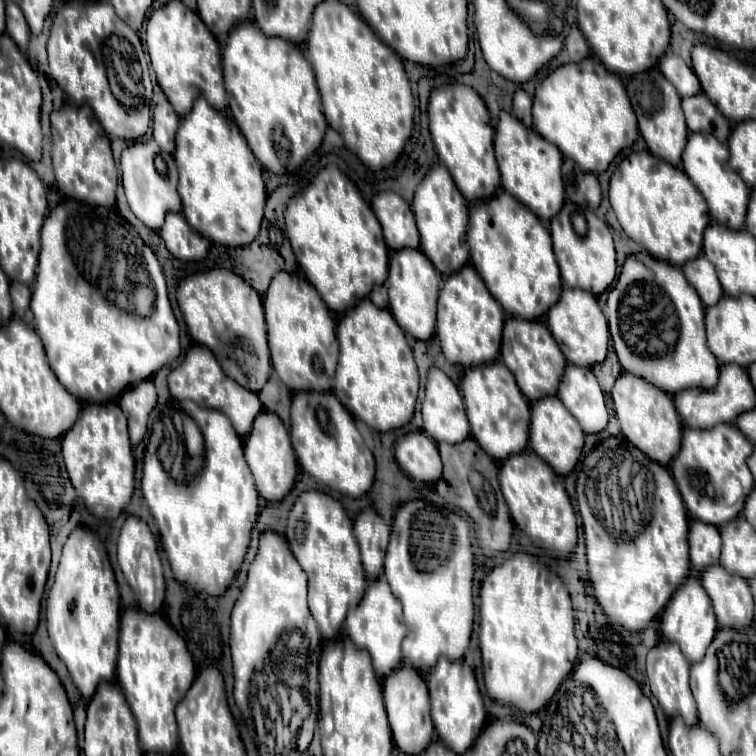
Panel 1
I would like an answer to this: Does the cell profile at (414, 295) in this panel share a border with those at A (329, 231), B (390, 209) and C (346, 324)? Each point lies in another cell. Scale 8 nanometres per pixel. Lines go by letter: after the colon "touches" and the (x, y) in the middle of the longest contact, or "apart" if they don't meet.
A: touches (388, 266)
B: touches (404, 247)
C: touches (397, 322)

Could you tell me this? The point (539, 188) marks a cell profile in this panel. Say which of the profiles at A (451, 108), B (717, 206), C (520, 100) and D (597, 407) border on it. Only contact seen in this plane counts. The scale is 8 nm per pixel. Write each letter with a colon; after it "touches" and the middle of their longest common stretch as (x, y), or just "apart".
A: touches (495, 157)
B: apart
C: touches (520, 120)
D: apart

